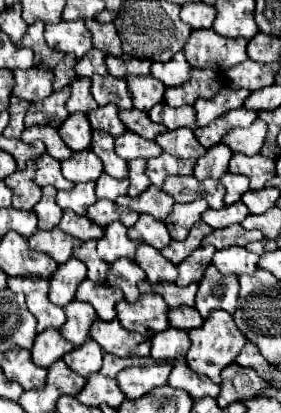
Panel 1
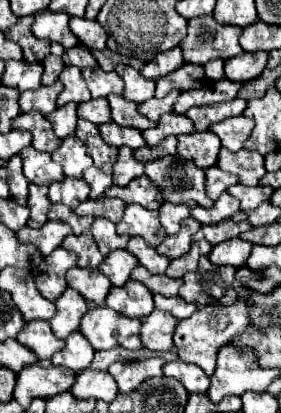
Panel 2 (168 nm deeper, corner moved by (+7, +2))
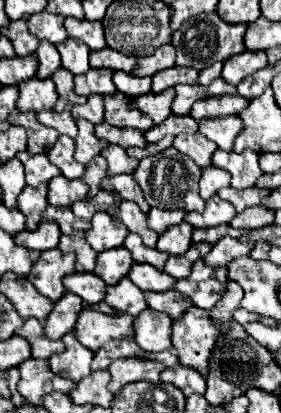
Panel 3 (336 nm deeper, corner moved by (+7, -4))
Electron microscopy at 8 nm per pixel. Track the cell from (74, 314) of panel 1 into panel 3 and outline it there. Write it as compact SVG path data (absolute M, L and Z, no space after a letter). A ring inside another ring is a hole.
M64 292L64 296L54 304L52 312L48 314L46 322L44 322L44 330L46 330L46 336L52 338L52 340L58 340L62 338L66 332L74 330L74 324L78 320L78 314L82 310L82 300L80 296L72 294L72 292Z

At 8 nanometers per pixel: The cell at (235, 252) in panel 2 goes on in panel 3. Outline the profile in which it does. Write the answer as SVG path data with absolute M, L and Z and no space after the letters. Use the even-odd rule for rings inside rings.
M224 236L224 240L218 240L212 246L212 252L208 256L204 256L204 262L208 266L226 266L230 260L240 258L240 256L248 256L254 248L254 242L240 242L236 238Z

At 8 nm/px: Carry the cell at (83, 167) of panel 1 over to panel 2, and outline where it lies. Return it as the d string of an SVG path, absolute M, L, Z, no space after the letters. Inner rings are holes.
M76 136L62 140L60 148L52 154L52 160L62 166L64 176L74 176L74 178L82 178L82 172L92 166L88 148L84 148L84 144Z

